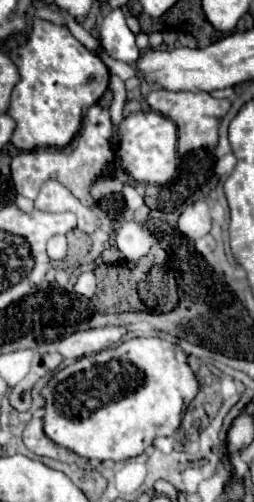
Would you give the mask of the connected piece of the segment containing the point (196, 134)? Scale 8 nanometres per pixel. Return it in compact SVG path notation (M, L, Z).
M152 90L146 96L146 102L152 110L162 112L178 126L178 152L186 154L198 148L214 148L218 144L218 126L220 120L230 110L230 100L216 100L208 92L170 92L170 90Z

